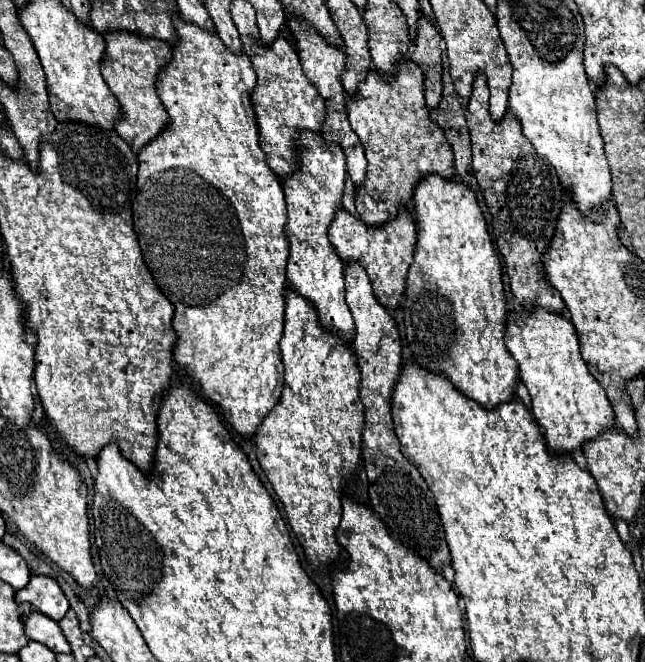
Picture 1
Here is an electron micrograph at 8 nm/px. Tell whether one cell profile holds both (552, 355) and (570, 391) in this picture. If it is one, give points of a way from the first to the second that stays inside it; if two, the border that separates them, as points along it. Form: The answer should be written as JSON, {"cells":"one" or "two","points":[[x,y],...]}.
{"cells":"one","points":[[565,373]]}

